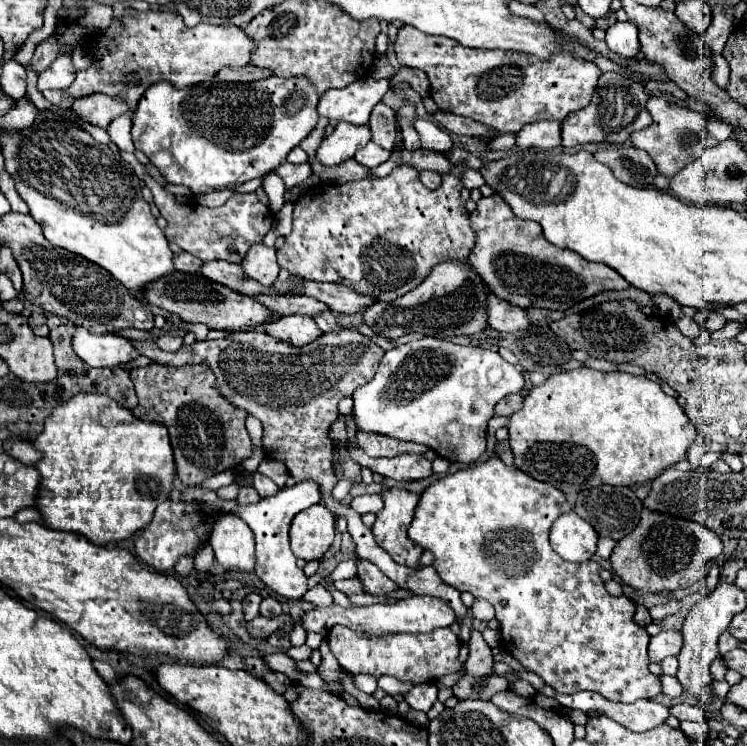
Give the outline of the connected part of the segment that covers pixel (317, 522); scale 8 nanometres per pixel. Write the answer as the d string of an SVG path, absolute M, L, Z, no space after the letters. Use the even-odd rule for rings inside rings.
M315 504L293 518L291 524L291 550L303 560L321 560L333 542L335 520L333 514L323 506Z

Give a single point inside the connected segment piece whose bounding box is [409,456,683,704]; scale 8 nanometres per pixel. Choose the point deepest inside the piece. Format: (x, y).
(488, 526)

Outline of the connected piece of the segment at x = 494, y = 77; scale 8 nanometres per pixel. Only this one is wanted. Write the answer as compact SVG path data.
M413 26L399 28L393 48L401 66L423 70L427 74L431 84L429 96L435 100L439 110L473 118L475 122L493 128L497 134L517 134L525 124L533 124L539 120L563 120L567 114L585 108L591 102L597 80L601 76L601 70L593 62L575 60L569 54L555 54L549 62L541 62L539 58L525 52L465 48L451 38L425 34Z

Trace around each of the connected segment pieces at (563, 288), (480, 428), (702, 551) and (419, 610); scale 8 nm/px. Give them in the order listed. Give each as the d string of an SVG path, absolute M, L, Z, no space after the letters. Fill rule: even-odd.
M499 194L477 202L477 210L471 214L471 226L477 234L477 244L469 256L471 268L499 298L519 308L567 310L599 292L629 288L627 280L607 264L587 262L583 256L547 242L541 226L531 220L515 218Z
M421 338L385 352L375 378L353 392L353 402L357 404L353 404L353 420L357 430L417 442L435 450L437 456L449 462L471 464L485 452L487 422L495 414L493 406L503 396L521 392L523 382L519 366L505 362L499 352L479 346L457 346L435 338Z
M643 510L639 526L619 540L611 554L613 572L623 584L641 592L675 592L705 576L705 566L723 552L721 538L703 524L689 524L669 514Z
M407 596L401 598L393 604L373 604L373 606L355 606L355 608L341 608L339 604L331 608L315 608L303 616L303 626L309 632L319 632L327 634L329 628L335 624L345 624L351 630L359 632L369 632L373 636L383 636L383 634L425 634L435 628L447 628L457 620L455 612L451 612L451 606L439 598L433 596Z

